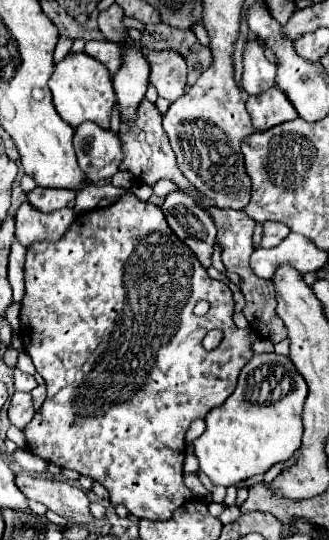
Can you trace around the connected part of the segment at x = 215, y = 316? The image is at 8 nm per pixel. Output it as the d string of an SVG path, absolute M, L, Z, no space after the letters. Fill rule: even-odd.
M125 195L125 197L119 197L109 207L81 213L77 221L71 225L71 229L67 231L67 237L63 237L59 243L47 243L47 241L33 243L27 249L27 259L25 259L25 297L21 301L19 319L21 319L21 339L23 339L25 353L29 353L29 357L35 363L37 373L43 377L47 385L47 399L41 411L35 413L31 423L23 429L29 449L49 463L73 469L81 475L91 477L93 481L99 481L109 491L111 505L115 507L125 505L127 511L139 519L153 519L153 521L171 519L173 511L183 507L183 503L191 499L191 491L183 483L185 433L189 425L195 419L205 417L213 407L221 405L235 391L241 367L253 357L251 343L255 339L255 333L251 329L235 327L231 319L233 305L235 303L233 303L231 289L223 281L211 279L207 275L203 265L197 261L195 253L171 231L161 207L149 201L139 201L135 195ZM199 299L205 299L211 305L203 317L193 315L193 307ZM211 329L221 329L225 333L225 339L215 351L205 351L201 341ZM67 371L75 371L73 383L67 383Z

